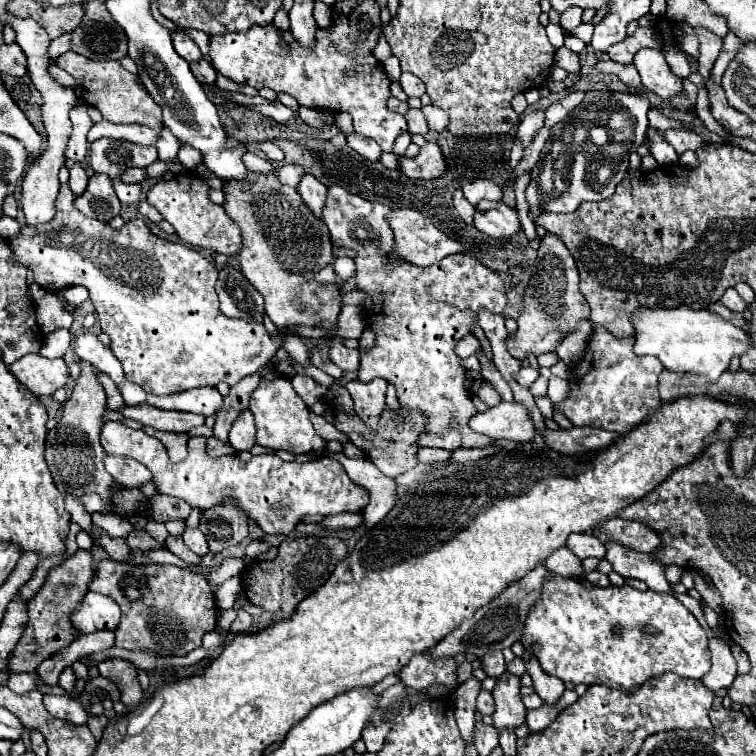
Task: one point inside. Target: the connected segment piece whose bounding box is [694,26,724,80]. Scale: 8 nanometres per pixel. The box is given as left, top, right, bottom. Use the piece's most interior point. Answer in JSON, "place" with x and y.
{"place":[710,45]}

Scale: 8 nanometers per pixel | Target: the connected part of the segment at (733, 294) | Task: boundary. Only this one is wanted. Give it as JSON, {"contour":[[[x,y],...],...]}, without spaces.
{"contour":[[[728,288],[728,290],[724,292],[724,296],[720,298],[720,302],[722,302],[726,308],[730,308],[732,312],[744,312],[744,310],[746,310],[746,302],[738,296],[738,292],[736,292],[734,288]]]}

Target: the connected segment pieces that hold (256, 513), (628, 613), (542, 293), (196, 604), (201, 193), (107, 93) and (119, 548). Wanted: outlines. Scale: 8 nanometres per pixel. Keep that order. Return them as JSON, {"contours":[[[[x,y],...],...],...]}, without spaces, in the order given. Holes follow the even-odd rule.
{"contours":[[[[106,422],[102,428],[102,446],[106,454],[130,456],[144,464],[152,472],[152,480],[160,494],[176,496],[186,500],[190,506],[206,510],[230,496],[238,506],[258,522],[266,534],[290,534],[294,526],[306,514],[340,514],[340,512],[362,512],[368,504],[368,492],[354,484],[344,468],[328,458],[316,458],[306,464],[284,462],[276,454],[252,456],[250,462],[242,462],[238,456],[210,458],[206,454],[206,438],[196,436],[188,440],[188,456],[180,464],[168,460],[168,452],[160,440],[148,436],[144,430],[134,430],[122,422]]],[[[554,576],[550,578],[546,584],[544,584],[544,592],[542,592],[542,600],[534,604],[534,608],[530,610],[528,618],[526,618],[526,626],[524,626],[524,636],[522,636],[522,644],[524,648],[528,650],[528,644],[530,644],[530,650],[532,654],[538,658],[540,666],[544,668],[544,672],[564,680],[564,682],[572,682],[572,684],[586,684],[586,686],[594,686],[594,684],[602,684],[602,686],[608,686],[608,688],[618,688],[618,690],[624,690],[624,692],[632,692],[632,688],[638,688],[642,686],[646,680],[654,678],[654,676],[660,676],[664,672],[674,672],[678,676],[684,676],[684,678],[692,678],[692,680],[700,680],[708,670],[710,670],[710,650],[708,650],[708,636],[704,632],[704,628],[698,624],[698,620],[692,616],[692,612],[672,594],[660,594],[660,592],[654,592],[654,590],[646,590],[646,592],[640,592],[628,584],[616,588],[616,586],[606,586],[606,588],[598,588],[598,586],[590,586],[586,584],[584,580],[580,578],[564,578],[564,576]],[[644,628],[652,628],[654,634],[648,634]]],[[[542,238],[538,248],[538,258],[532,270],[532,280],[524,292],[524,310],[518,318],[518,330],[508,336],[508,350],[514,358],[524,360],[530,352],[544,354],[554,352],[558,342],[570,334],[578,320],[588,318],[590,308],[578,290],[578,268],[560,238]]],[[[102,560],[96,568],[96,578],[88,588],[110,596],[120,606],[122,620],[116,628],[118,648],[142,648],[162,656],[184,656],[200,646],[206,632],[216,628],[218,608],[214,594],[208,580],[198,572],[170,564],[112,566],[112,560]]],[[[188,170],[188,172],[176,174],[168,182],[162,180],[154,184],[152,190],[148,192],[148,204],[152,204],[162,214],[162,218],[174,226],[178,238],[182,238],[190,246],[236,256],[242,248],[240,228],[230,220],[230,216],[224,212],[222,206],[210,202],[208,192],[210,192],[210,186],[206,184],[206,180],[200,178],[196,172]]],[[[66,52],[66,54],[58,56],[56,64],[62,70],[66,70],[70,76],[74,76],[76,86],[72,90],[76,92],[76,98],[82,98],[86,104],[98,108],[108,122],[146,124],[158,132],[162,130],[162,108],[156,106],[150,92],[146,92],[144,86],[140,84],[138,76],[124,70],[120,62],[112,62],[112,60],[96,62],[96,60],[84,58],[76,52]]],[[[92,524],[92,530],[90,530],[90,536],[96,536],[96,538],[98,538],[98,544],[110,554],[112,560],[118,560],[118,562],[128,560],[130,548],[126,546],[126,542],[124,542],[122,538],[112,538],[112,536],[108,536],[102,528],[98,528],[98,526],[94,526],[94,524]]]]}

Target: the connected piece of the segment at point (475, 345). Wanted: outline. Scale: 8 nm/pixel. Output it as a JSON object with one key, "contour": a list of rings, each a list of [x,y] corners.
{"contour":[[[468,334],[468,336],[464,336],[464,338],[460,340],[460,344],[456,346],[456,354],[458,354],[460,358],[468,358],[468,356],[472,356],[472,354],[478,354],[480,348],[482,348],[480,340],[478,340],[474,334]]]}

